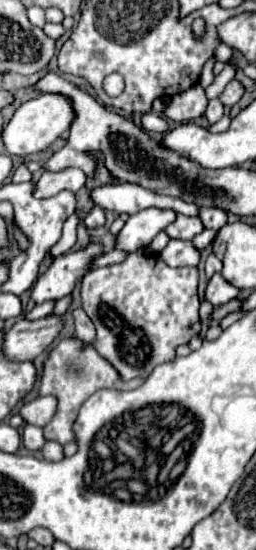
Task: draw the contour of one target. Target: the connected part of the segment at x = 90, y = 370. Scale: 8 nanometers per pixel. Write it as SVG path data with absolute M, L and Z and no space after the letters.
M61 338L57 346L51 350L49 358L43 364L43 374L39 382L39 396L55 396L57 398L57 412L53 420L43 428L47 440L55 440L59 444L73 442L73 422L77 418L77 410L81 404L95 394L97 390L103 388L117 388L117 390L131 390L141 386L143 378L133 378L133 380L123 380L119 372L101 356L91 344L81 342L79 338Z

